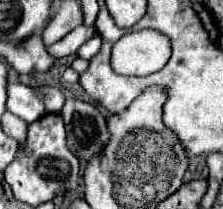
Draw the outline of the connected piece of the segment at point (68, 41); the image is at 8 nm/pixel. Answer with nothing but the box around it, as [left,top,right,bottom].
[50,25,96,57]

